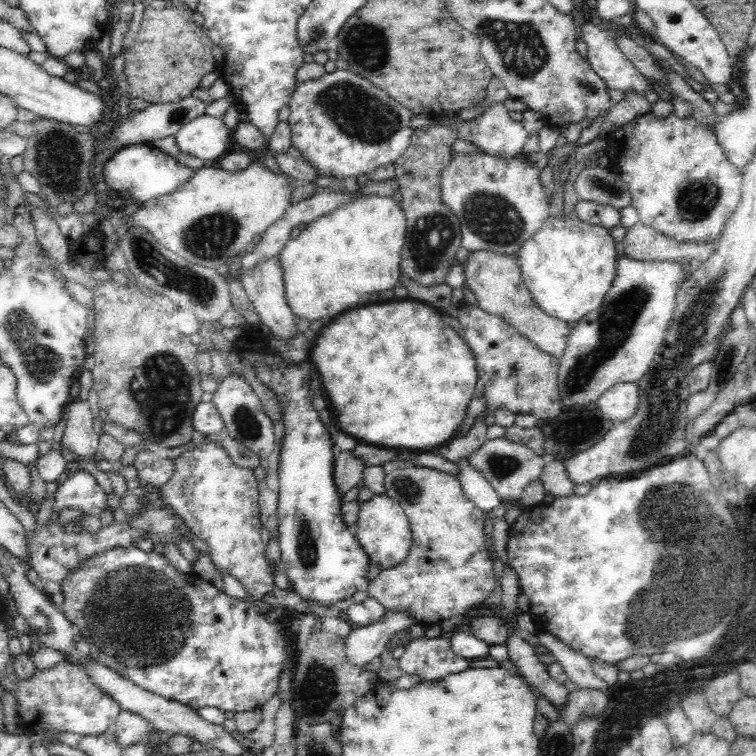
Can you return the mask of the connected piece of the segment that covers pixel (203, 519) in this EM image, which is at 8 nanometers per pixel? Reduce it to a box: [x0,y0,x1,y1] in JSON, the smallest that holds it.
[161,436,276,600]

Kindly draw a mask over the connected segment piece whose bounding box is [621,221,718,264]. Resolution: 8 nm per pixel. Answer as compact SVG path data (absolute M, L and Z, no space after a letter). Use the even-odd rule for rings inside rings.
M638 221L634 226L626 228L622 240L624 254L644 262L674 261L686 257L696 264L704 262L717 246L717 240L711 242L676 242L661 232Z

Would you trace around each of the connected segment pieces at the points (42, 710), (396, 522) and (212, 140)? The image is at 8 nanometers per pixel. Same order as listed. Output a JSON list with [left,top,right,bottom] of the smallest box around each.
[[16,662,121,736],[354,494,413,569],[174,113,232,161]]

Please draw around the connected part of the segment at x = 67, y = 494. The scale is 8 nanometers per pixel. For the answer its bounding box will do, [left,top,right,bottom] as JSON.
[52,471,108,521]

